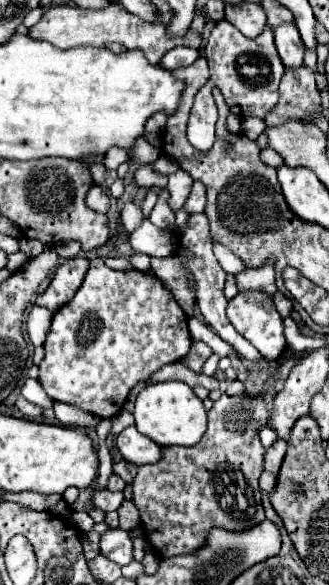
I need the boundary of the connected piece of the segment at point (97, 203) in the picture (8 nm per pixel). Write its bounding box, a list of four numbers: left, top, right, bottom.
[86,186,110,212]

